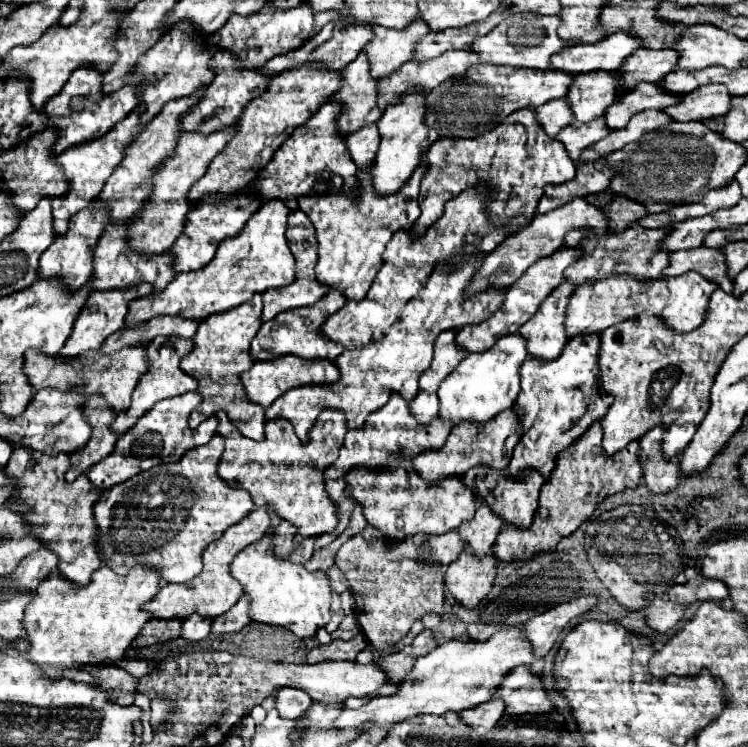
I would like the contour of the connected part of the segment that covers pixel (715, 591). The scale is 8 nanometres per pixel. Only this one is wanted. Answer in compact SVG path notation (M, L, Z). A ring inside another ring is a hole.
M704 579L698 585L696 599L698 601L720 601L720 599L728 597L728 591L724 591L724 587L726 587L726 583L722 583L718 579Z

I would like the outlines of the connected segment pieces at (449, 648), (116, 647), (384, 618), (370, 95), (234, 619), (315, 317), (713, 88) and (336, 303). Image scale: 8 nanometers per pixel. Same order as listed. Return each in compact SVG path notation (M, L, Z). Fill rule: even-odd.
M506 625L502 631L492 635L488 641L472 639L450 639L428 655L418 657L414 669L406 675L400 689L388 697L372 697L372 701L360 709L344 709L336 719L336 727L350 729L364 723L388 729L392 723L400 723L420 713L442 715L446 711L462 711L476 707L492 699L504 677L518 665L530 665L536 675L544 671L544 657L536 657L532 643L526 637L524 625Z
M108 565L94 571L88 585L76 585L56 571L50 573L36 589L34 599L26 607L24 629L32 643L30 657L46 671L46 675L62 677L64 669L76 663L98 663L102 657L122 657L132 645L150 613L142 609L160 589L162 575L154 569L136 565L128 575L116 575Z
M366 525L340 547L336 553L336 565L350 581L358 609L358 623L374 649L392 649L406 637L416 619L428 613L444 613L446 569L466 547L468 545L460 539L458 531L448 531L444 535L416 533L400 543L390 543L380 529L372 529L372 525Z
M360 51L360 55L342 71L344 87L340 87L338 95L332 95L332 99L340 99L340 103L348 107L348 111L344 111L344 115L338 119L340 127L344 127L344 135L376 123L382 117L376 103L380 79L374 79L368 69L368 57L364 51Z
M242 595L240 601L230 607L224 615L216 617L212 623L212 633L234 633L240 631L242 627L246 627L250 623L250 603L248 603L248 595Z
M296 307L290 311L284 311L280 315L276 315L274 319L266 321L260 331L256 333L254 341L252 341L252 355L258 361L268 361L280 355L300 355L304 359L336 359L344 347L336 341L330 341L322 335L320 327L324 325L326 317L320 315L322 311L318 311L318 307Z
M720 83L698 87L684 95L684 99L676 107L668 107L668 115L676 121L706 121L714 117L722 117L730 109L732 95Z
M332 289L332 291L328 291L328 293L324 295L324 299L320 299L316 305L318 305L320 309L324 309L326 315L332 315L336 309L344 307L344 303L346 303L346 297L340 295L336 289Z

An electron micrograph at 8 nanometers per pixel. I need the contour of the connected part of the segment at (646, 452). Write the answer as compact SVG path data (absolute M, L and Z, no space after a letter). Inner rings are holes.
M652 427L642 439L642 455L640 463L644 467L644 483L654 493L666 493L678 487L678 481L682 479L680 463L678 461L666 461L662 455L662 435L664 427Z

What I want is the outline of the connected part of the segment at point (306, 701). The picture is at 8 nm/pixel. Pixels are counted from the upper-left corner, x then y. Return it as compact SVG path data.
M284 687L276 693L276 709L282 717L296 719L304 715L304 711L312 705L312 699L306 691L294 689L294 687Z

